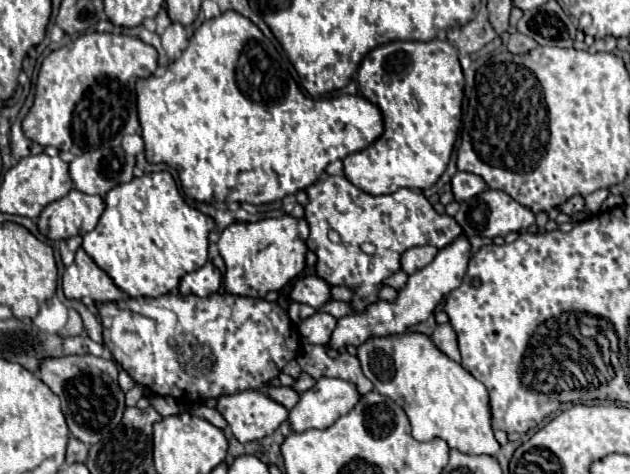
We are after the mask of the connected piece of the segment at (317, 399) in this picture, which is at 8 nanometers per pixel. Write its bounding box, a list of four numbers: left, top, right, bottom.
[289,379,361,431]

